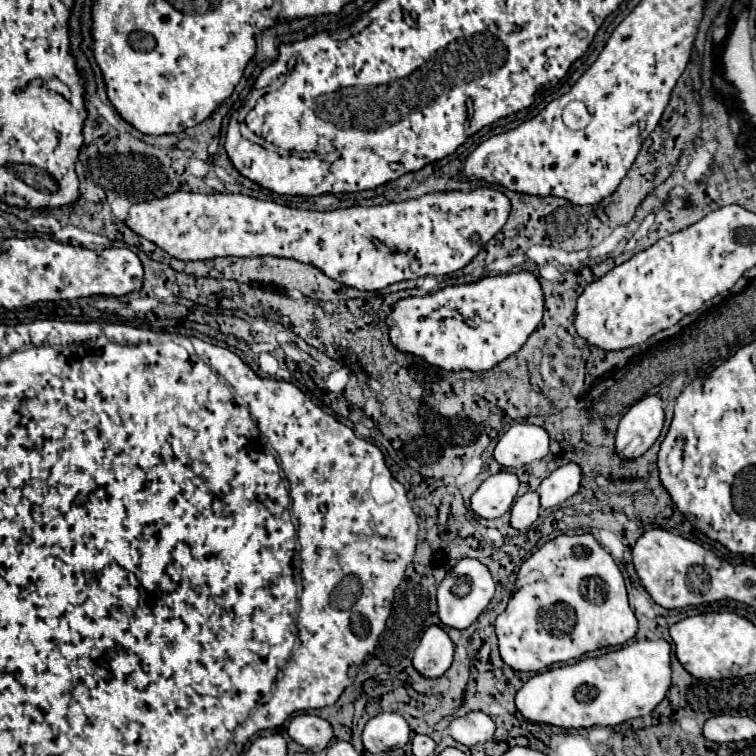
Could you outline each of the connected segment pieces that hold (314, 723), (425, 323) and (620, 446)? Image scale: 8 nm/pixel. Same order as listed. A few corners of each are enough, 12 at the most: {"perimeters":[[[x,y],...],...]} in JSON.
{"perimeters":[[[296,715],[288,735],[308,751],[322,751],[332,727],[322,717]],[[532,271],[394,303],[390,341],[488,371],[542,321]],[[658,395],[634,403],[618,423],[616,455],[636,459],[664,427]]]}

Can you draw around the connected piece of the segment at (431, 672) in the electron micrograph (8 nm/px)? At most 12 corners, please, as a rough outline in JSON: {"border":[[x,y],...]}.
{"border":[[428,627],[414,651],[412,665],[436,679],[452,665],[448,633]]}

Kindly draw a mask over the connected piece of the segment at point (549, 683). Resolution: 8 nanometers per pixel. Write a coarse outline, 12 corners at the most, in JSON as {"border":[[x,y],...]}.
{"border":[[638,639],[534,675],[532,723],[644,717],[670,687],[670,643]]}

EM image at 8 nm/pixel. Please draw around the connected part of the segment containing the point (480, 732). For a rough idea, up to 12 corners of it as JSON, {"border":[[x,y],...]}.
{"border":[[482,711],[450,723],[450,735],[462,745],[494,737],[494,721]]}

